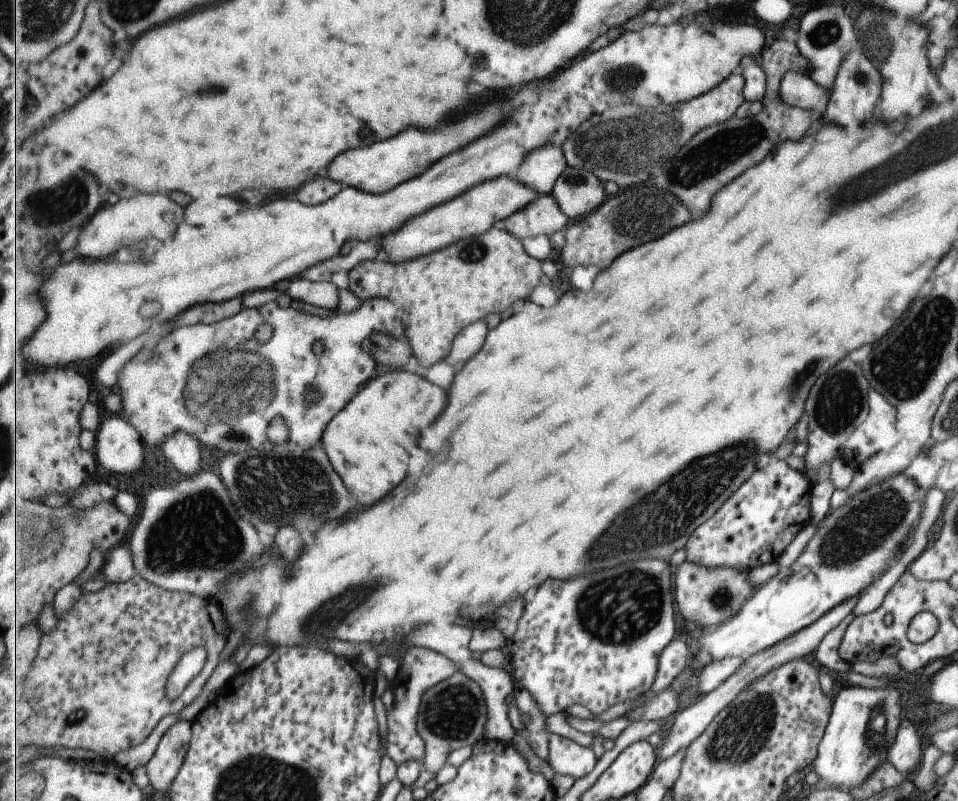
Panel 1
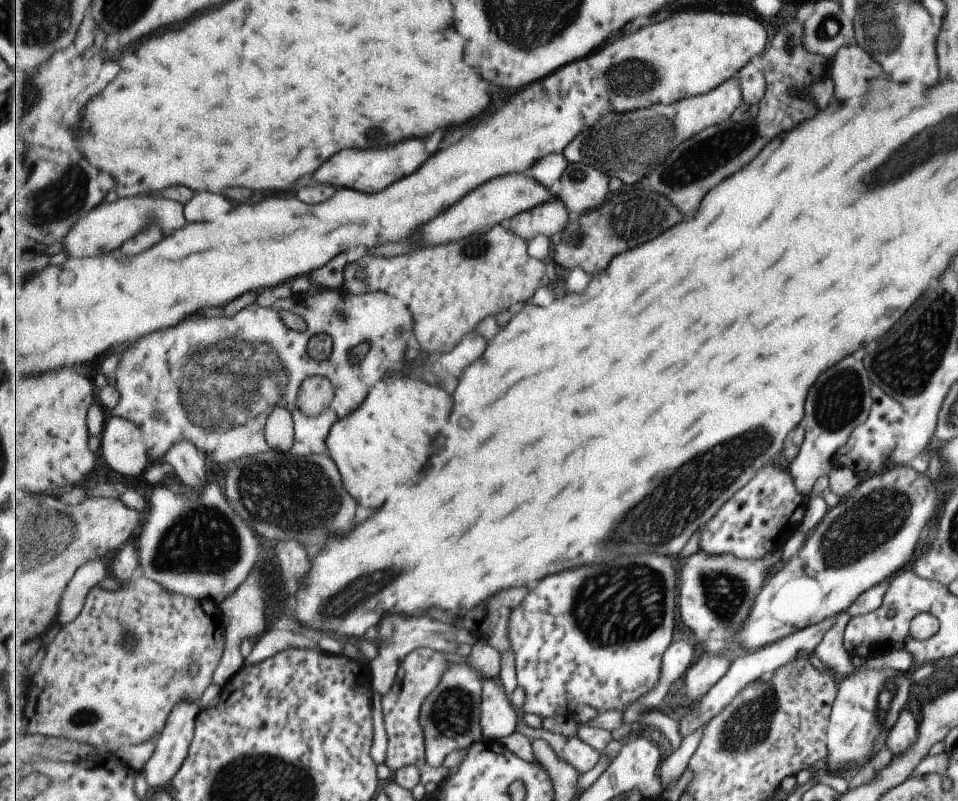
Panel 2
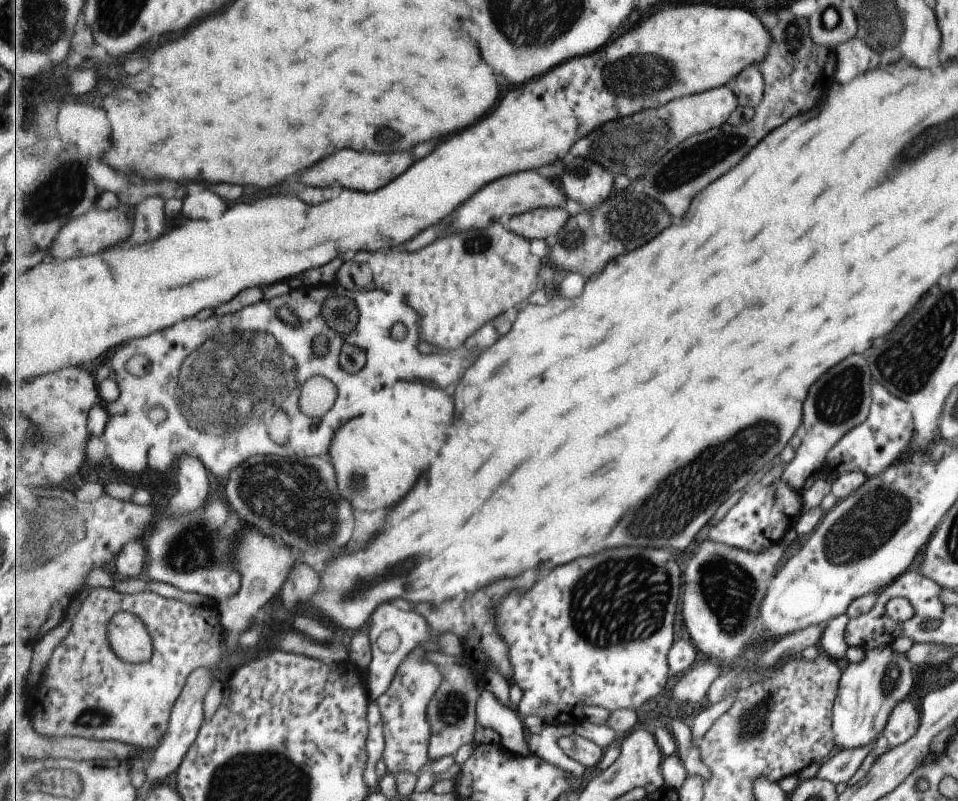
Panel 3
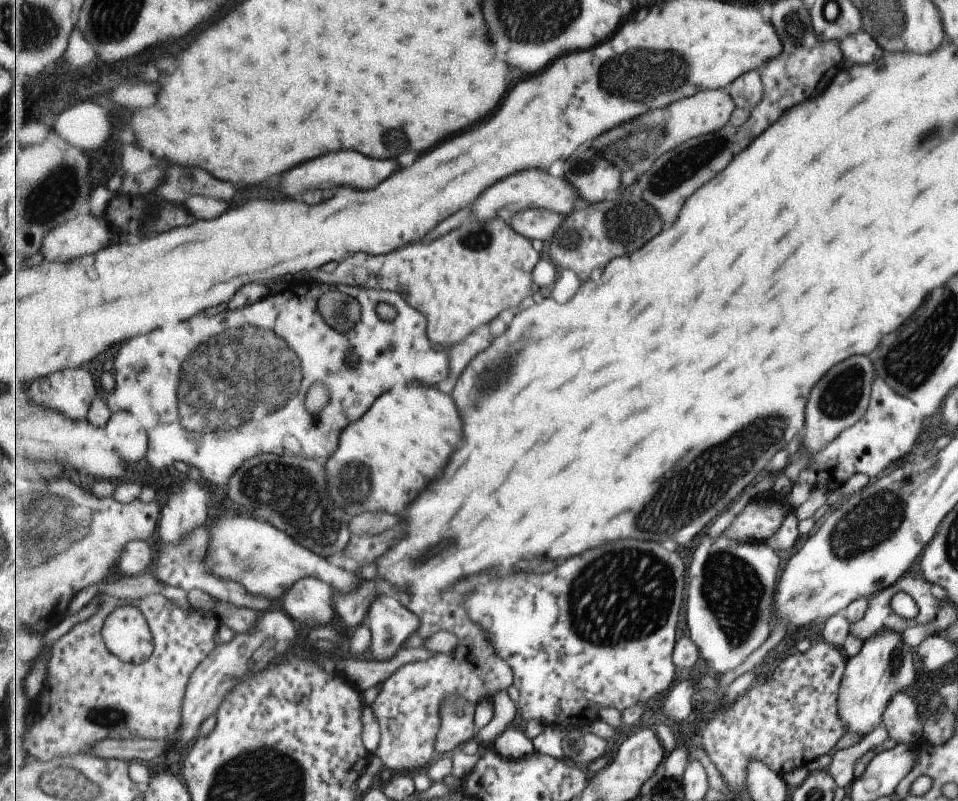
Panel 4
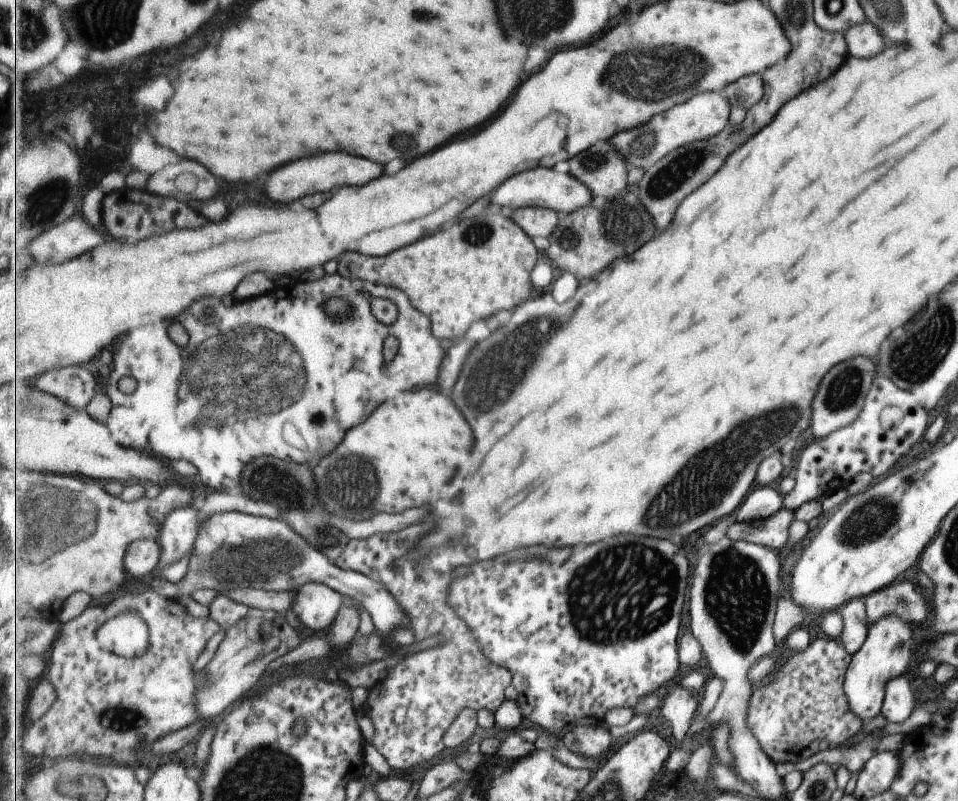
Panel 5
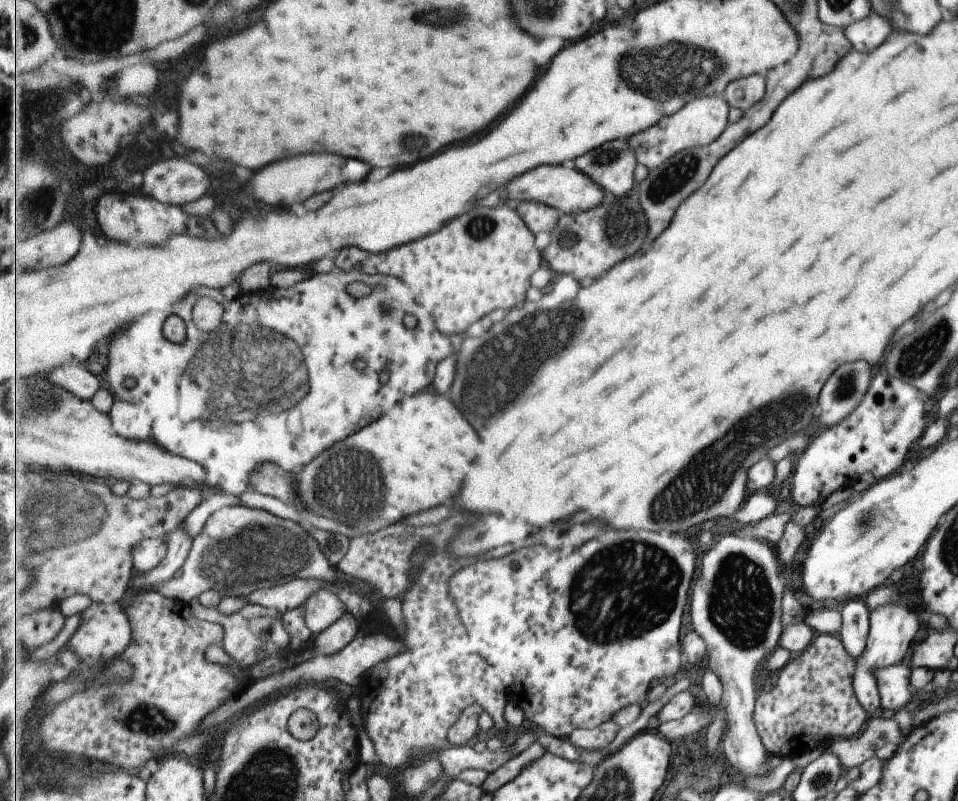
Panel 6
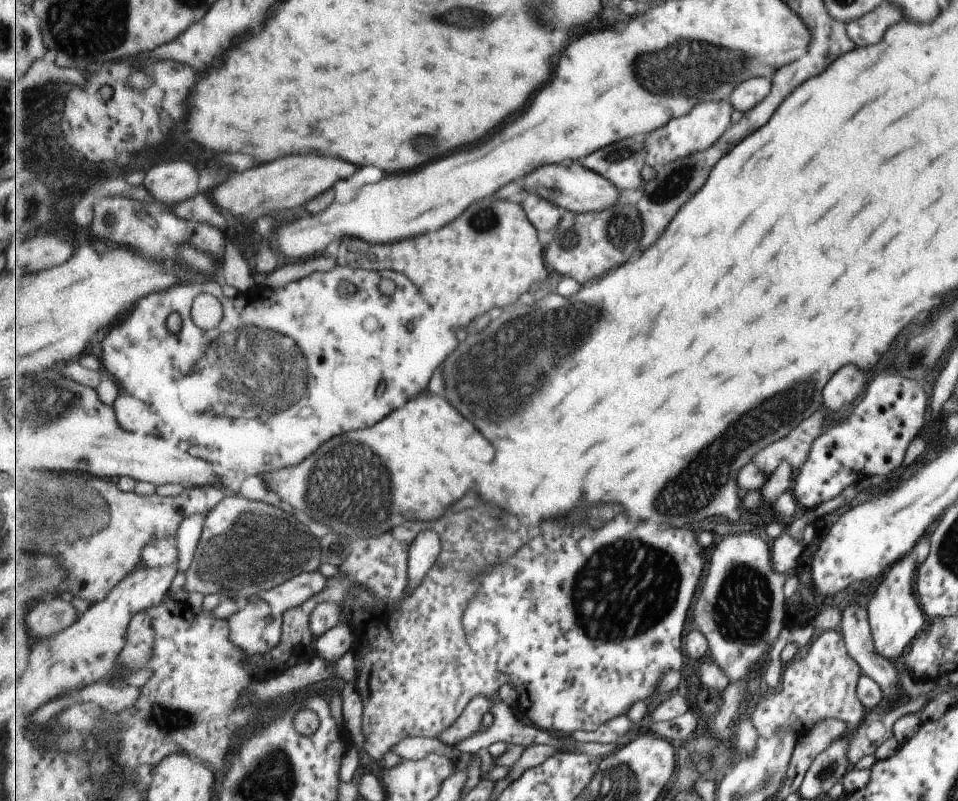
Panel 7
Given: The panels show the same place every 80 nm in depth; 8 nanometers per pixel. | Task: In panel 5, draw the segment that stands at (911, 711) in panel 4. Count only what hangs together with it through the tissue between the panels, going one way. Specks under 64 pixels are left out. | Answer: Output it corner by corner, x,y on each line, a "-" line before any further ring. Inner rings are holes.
907,675
890,678
884,686
880,713
889,722
903,722
913,709
913,695
909,689

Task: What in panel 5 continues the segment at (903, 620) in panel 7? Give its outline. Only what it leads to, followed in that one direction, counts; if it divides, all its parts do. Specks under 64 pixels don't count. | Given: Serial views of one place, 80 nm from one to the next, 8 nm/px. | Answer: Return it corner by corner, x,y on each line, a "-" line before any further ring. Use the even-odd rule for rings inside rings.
886,614
881,618
875,619
868,626
868,633
864,638
863,644
858,648
857,652
852,654
849,664
847,665
842,689
844,690
850,711
855,713
863,722
871,720
875,715
879,714
882,705
885,683
893,677
907,675
907,666
909,658
911,658
911,648
913,648
913,625
909,626
905,621
897,618
897,615

